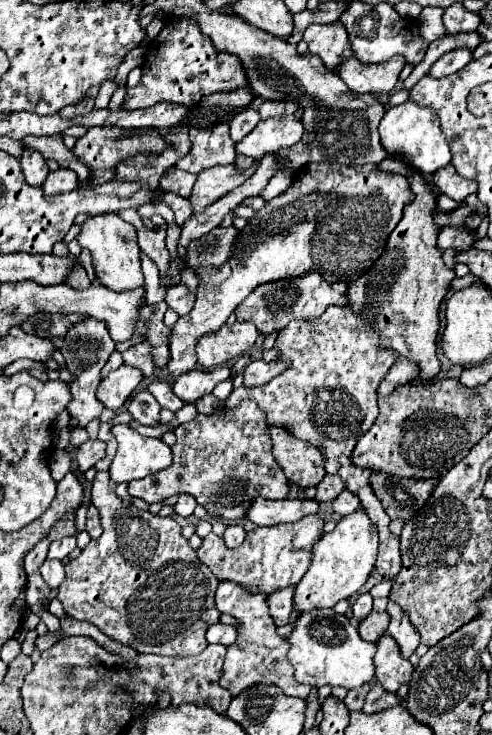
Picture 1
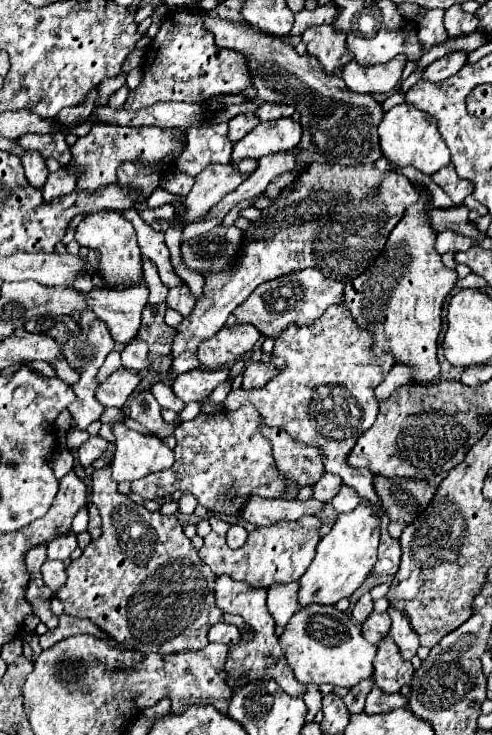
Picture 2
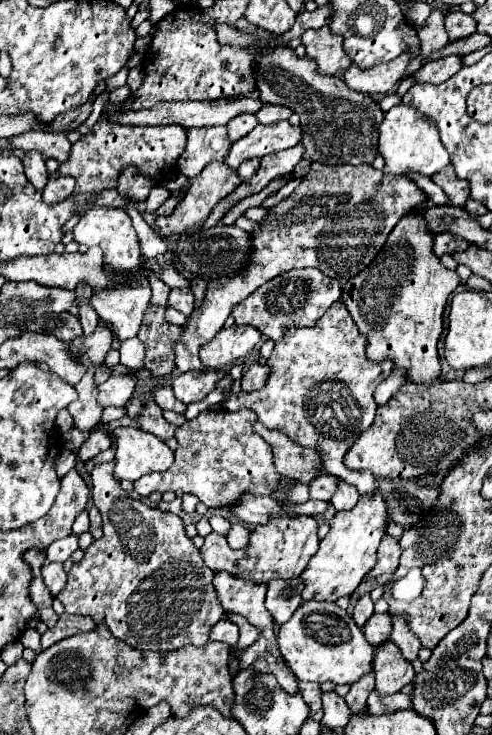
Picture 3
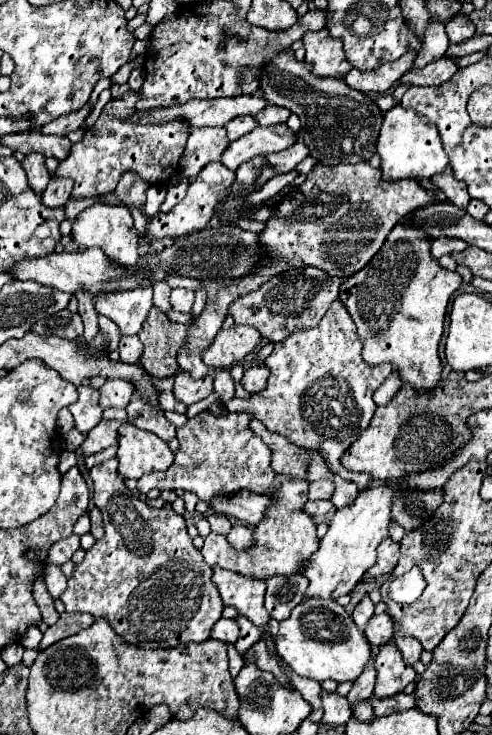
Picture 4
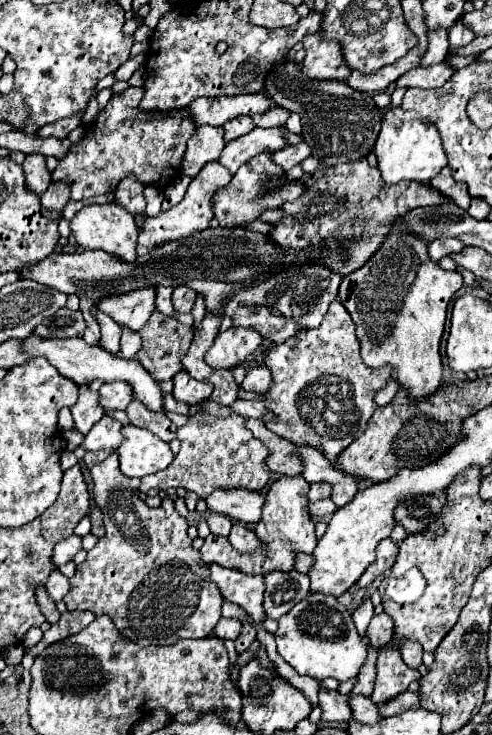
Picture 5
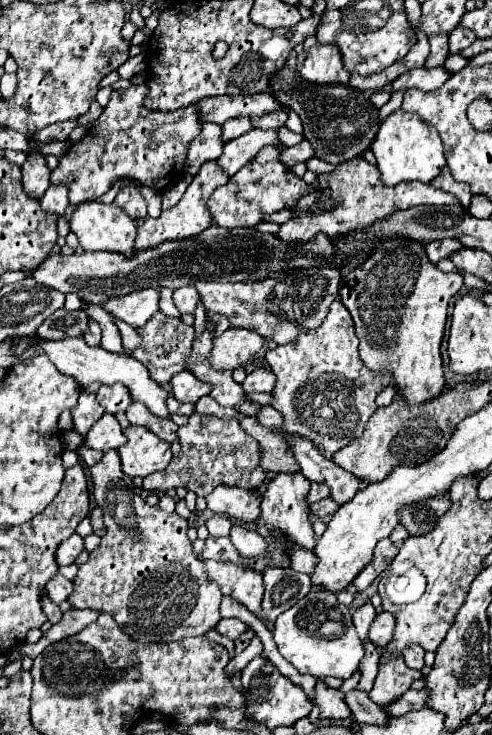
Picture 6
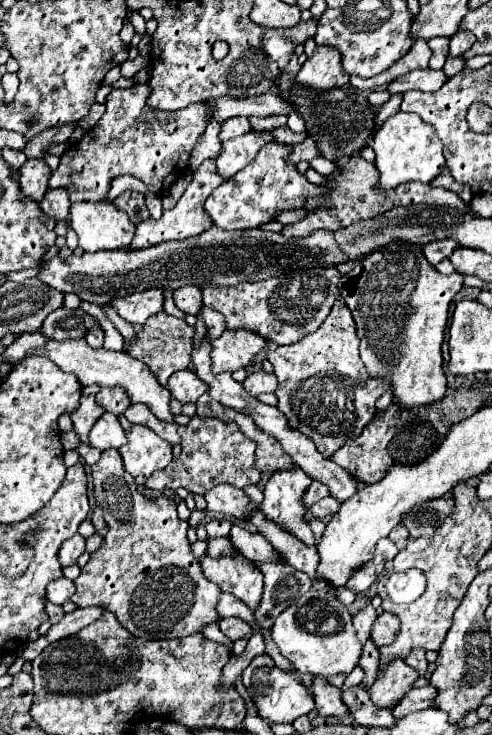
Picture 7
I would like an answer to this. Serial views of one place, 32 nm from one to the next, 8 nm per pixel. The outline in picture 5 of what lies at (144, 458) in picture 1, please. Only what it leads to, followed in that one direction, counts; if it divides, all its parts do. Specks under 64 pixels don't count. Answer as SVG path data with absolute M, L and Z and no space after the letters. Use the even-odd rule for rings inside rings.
M132 424L122 426L124 442L118 448L120 472L128 478L142 478L158 470L166 470L174 460L168 442L156 438L152 432Z

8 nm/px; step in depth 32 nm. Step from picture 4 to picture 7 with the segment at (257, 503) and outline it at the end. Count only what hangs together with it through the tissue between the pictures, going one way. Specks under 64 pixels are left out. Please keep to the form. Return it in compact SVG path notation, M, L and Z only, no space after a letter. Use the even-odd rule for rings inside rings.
M218 484L210 492L206 492L204 498L208 502L208 510L218 514L230 514L236 520L248 520L248 516L258 510L258 504L252 502L244 490L232 488L228 484Z

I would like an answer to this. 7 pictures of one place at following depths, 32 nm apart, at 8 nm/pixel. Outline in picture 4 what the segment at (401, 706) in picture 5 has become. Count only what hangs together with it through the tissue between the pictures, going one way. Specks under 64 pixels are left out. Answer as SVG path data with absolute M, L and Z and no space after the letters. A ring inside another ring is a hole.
M400 692L396 696L390 696L390 698L384 698L384 700L376 700L374 696L370 696L370 704L372 704L372 710L376 712L376 716L388 716L388 714L394 714L394 712L414 708L414 694Z

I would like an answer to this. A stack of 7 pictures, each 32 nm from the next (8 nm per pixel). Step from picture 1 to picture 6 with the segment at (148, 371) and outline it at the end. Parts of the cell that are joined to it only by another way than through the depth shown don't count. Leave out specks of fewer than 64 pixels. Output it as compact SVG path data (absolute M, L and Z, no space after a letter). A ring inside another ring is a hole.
M114 320L116 326L120 328L120 334L122 334L122 348L124 348L124 354L130 356L138 346L140 346L140 336L134 328L130 328L128 324L120 322L120 320Z

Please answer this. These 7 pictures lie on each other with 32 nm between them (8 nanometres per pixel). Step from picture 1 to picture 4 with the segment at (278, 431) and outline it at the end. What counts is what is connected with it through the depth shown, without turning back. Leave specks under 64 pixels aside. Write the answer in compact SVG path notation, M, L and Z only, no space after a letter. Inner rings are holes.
M252 420L250 428L254 434L258 434L272 450L272 468L278 474L308 480L308 450L292 444L288 438L270 432L264 428L260 420Z

